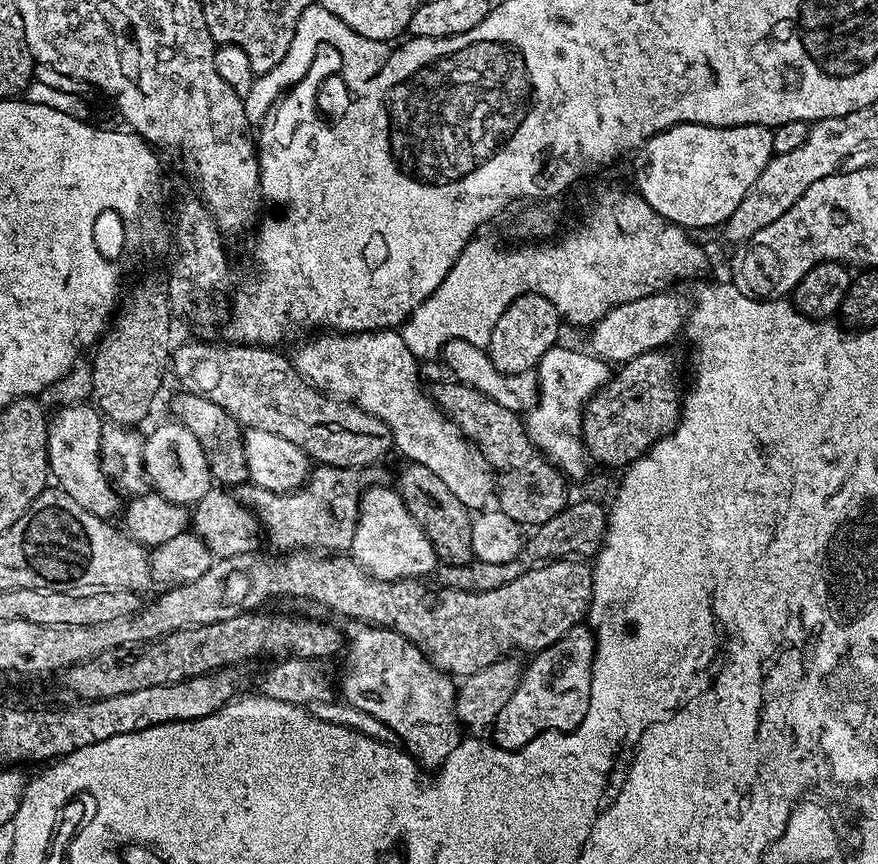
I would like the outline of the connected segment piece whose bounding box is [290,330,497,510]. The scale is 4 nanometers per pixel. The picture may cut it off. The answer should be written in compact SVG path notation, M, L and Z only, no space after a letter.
M396 330L382 332L354 332L351 334L316 334L309 344L304 344L291 357L290 363L301 378L311 388L332 397L333 400L347 402L377 416L392 432L395 451L401 452L405 461L426 466L433 474L442 478L442 483L450 489L450 494L458 498L470 510L484 510L493 503L497 495L497 484L493 473L477 451L476 445L460 432L451 420L432 400L425 385L420 385L420 372L416 369L417 357L406 346L403 335Z

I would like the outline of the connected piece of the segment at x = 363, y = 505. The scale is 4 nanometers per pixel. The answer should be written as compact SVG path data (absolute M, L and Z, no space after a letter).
M388 486L373 487L363 493L360 499L360 514L353 535L350 554L364 571L369 571L372 576L378 577L380 580L424 578L433 569L434 572L438 566L438 557L433 549L433 544L429 542L425 532L421 530L416 520L406 510L399 491Z

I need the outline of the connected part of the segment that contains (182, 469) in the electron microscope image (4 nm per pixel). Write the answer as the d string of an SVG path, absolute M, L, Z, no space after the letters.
M181 422L160 424L152 433L147 433L144 442L144 466L145 475L149 483L150 480L153 483L153 489L176 504L193 506L214 486L205 450Z

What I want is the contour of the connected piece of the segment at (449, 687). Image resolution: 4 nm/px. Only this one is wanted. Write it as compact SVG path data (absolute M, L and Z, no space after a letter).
M359 622L345 625L342 628L346 641L344 677L338 680L339 691L344 691L343 703L378 718L397 741L401 740L403 751L421 769L439 768L462 739L462 724L456 716L457 681L434 667L423 650L393 628L377 628Z

